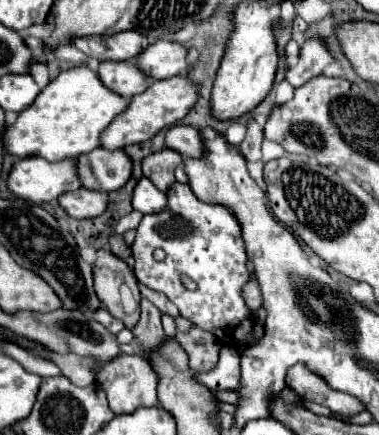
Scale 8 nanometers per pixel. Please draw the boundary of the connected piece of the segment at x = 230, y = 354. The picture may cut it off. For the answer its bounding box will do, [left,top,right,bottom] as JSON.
[197,346,239,390]

